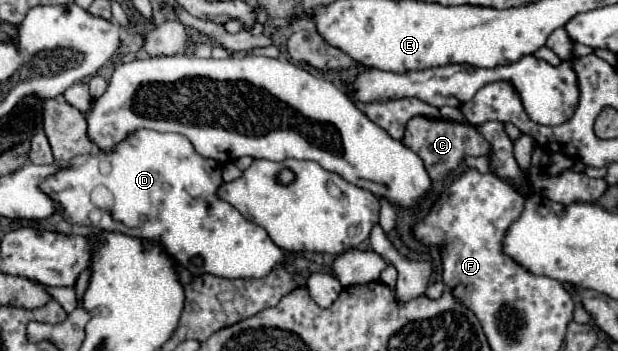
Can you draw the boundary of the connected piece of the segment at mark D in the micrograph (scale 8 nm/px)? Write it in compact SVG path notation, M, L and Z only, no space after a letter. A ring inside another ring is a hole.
M136 129L134 133L126 135L124 141L114 145L110 157L106 159L110 161L108 173L100 171L100 155L82 155L60 167L56 173L48 175L38 185L38 189L58 205L58 211L70 225L92 227L92 231L104 229L112 233L126 233L130 237L156 241L168 251L168 255L174 257L178 265L188 269L192 275L210 273L226 279L260 279L278 265L294 261L292 255L286 257L286 251L272 243L260 225L250 223L230 203L224 203L216 197L216 187L222 183L222 165L214 159L204 159L198 155L184 135ZM98 185L106 185L114 195L114 207L110 211L102 211L90 201L90 193Z

